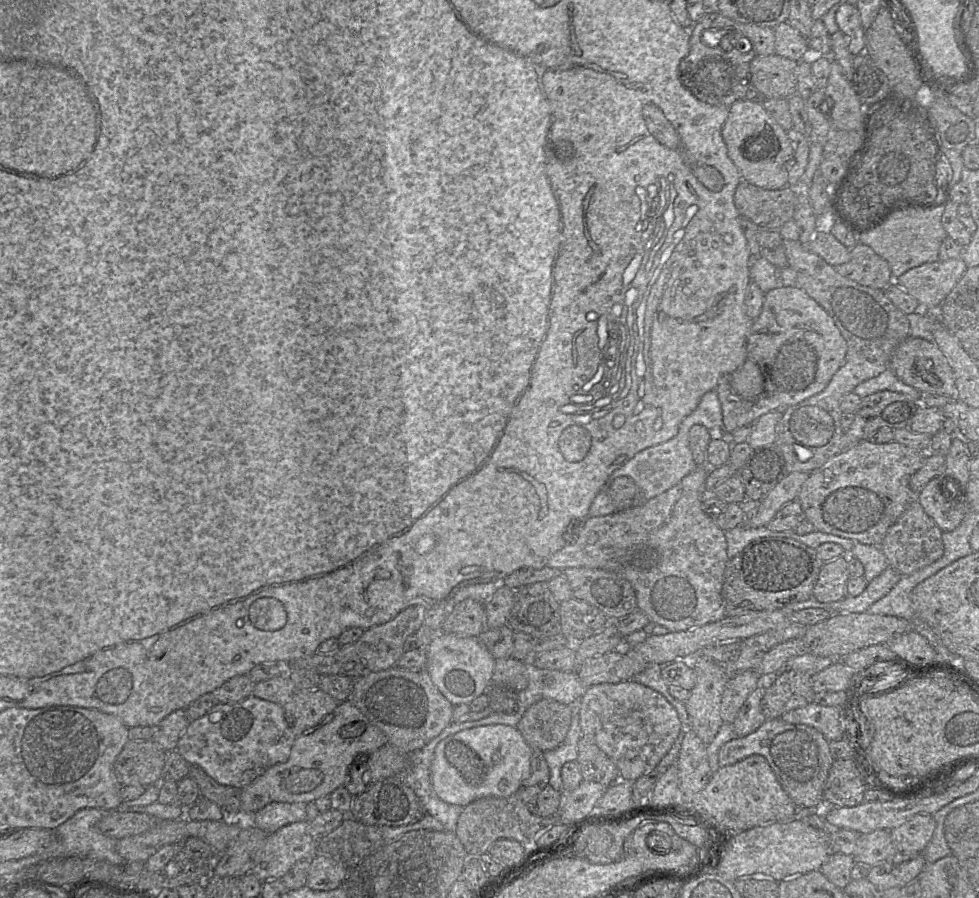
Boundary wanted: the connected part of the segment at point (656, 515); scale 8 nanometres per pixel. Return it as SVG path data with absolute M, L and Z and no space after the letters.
M697 467L690 474L685 476L678 484L646 502L640 502L634 507L623 511L617 511L613 514L598 517L587 517L583 521L575 523L570 530L572 533L572 530L578 529L578 533L574 534L572 539L569 536L569 543L550 557L547 566L561 570L573 567L595 568L611 571L620 575L629 581L634 589L637 599L637 609L643 611L651 622L666 627L671 632L683 631L723 619L726 617L724 600L722 598L722 584L728 562L727 541L725 531L719 528L716 522L702 509L702 502L706 496L705 483L708 473L709 469L707 467Z

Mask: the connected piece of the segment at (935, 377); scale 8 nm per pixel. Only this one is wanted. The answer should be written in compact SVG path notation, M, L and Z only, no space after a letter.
M908 337L894 351L890 369L902 382L921 392L956 398L953 369L947 357L934 342Z

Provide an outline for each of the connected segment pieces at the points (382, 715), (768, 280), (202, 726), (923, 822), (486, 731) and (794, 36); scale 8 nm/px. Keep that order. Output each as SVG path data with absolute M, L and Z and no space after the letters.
M395 665L387 670L355 678L353 679L353 689L348 700L384 733L387 744L406 755L427 745L452 723L454 706L441 694L425 669L404 670Z
M761 255L752 258L749 274L750 281L755 282L764 293L775 288L795 285L794 271L789 266L777 267Z
M251 695L237 703L217 703L207 714L191 721L182 733L176 751L190 766L201 768L217 783L241 790L270 767L286 762L295 738L285 721L282 705Z
M916 814L901 826L893 829L892 841L897 852L922 854L929 843L936 823L930 814Z
M488 725L460 731L443 739L435 749L431 781L445 803L466 807L487 797L515 795L531 773L532 749L516 727Z
M788 22L779 24L775 29L775 54L800 62L810 56L808 39Z

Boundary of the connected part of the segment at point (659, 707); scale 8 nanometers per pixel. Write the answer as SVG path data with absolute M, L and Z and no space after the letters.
M635 681L603 683L586 688L581 696L579 723L582 735L613 760L620 779L626 782L635 782L653 771L683 733L683 724L675 707L659 692Z

